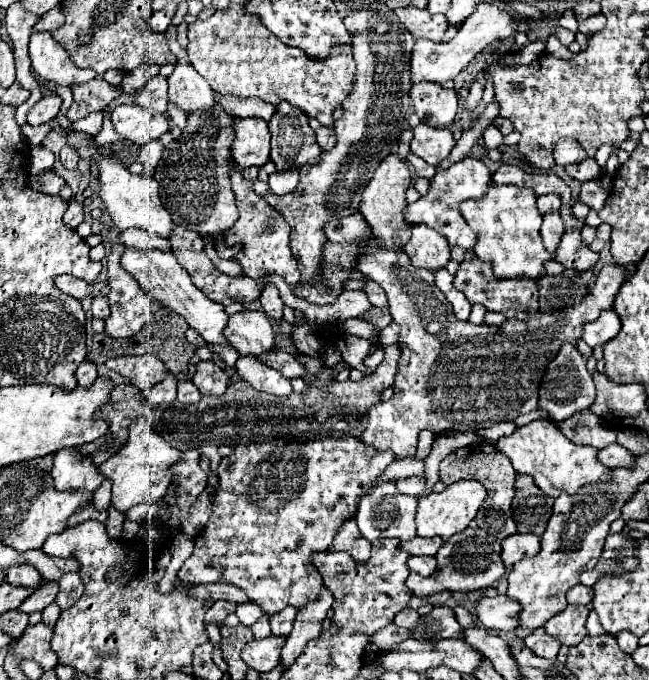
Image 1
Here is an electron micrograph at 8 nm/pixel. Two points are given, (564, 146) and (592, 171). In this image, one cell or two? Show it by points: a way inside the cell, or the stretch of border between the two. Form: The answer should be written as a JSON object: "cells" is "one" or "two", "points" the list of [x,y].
{"cells":"two","points":[[564,166],[568,166],[574,163],[581,163],[582,161],[584,161],[584,159],[586,159],[587,156]]}

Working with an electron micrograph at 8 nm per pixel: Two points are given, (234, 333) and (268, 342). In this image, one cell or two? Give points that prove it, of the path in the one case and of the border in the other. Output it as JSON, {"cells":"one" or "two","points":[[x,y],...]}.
{"cells":"one","points":[[251,332]]}

